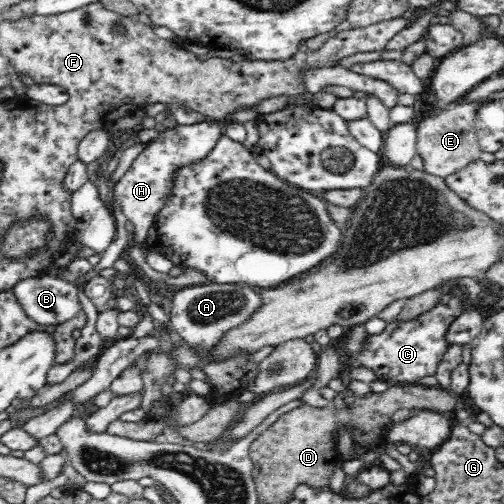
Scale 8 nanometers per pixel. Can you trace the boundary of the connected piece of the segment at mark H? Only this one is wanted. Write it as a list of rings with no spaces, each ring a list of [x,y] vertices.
[[[208,119],[192,125],[178,124],[177,127],[160,133],[156,141],[148,143],[137,156],[121,181],[114,185],[114,198],[121,204],[127,220],[130,220],[134,227],[132,242],[142,245],[148,237],[154,217],[164,206],[166,195],[174,183],[171,182],[173,172],[185,164],[197,162],[208,156],[222,135],[222,128],[216,120]]]

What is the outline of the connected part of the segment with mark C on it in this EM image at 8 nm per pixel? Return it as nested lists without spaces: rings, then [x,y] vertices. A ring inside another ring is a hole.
[[[443,294],[438,304],[418,316],[412,322],[404,324],[387,324],[385,330],[378,335],[370,335],[367,345],[361,355],[351,354],[348,360],[348,368],[340,374],[340,379],[348,386],[350,380],[349,371],[359,364],[370,367],[376,376],[383,376],[382,380],[394,380],[401,384],[418,384],[420,378],[435,374],[438,363],[442,360],[444,352],[449,345],[445,339],[445,332],[448,325],[466,311],[465,302],[454,295]]]

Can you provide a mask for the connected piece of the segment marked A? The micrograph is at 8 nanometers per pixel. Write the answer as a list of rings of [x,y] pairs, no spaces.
[[[216,284],[187,286],[175,293],[172,308],[168,314],[173,330],[180,334],[192,347],[200,347],[207,351],[213,347],[229,328],[244,322],[258,306],[261,297],[251,287],[244,284]]]

